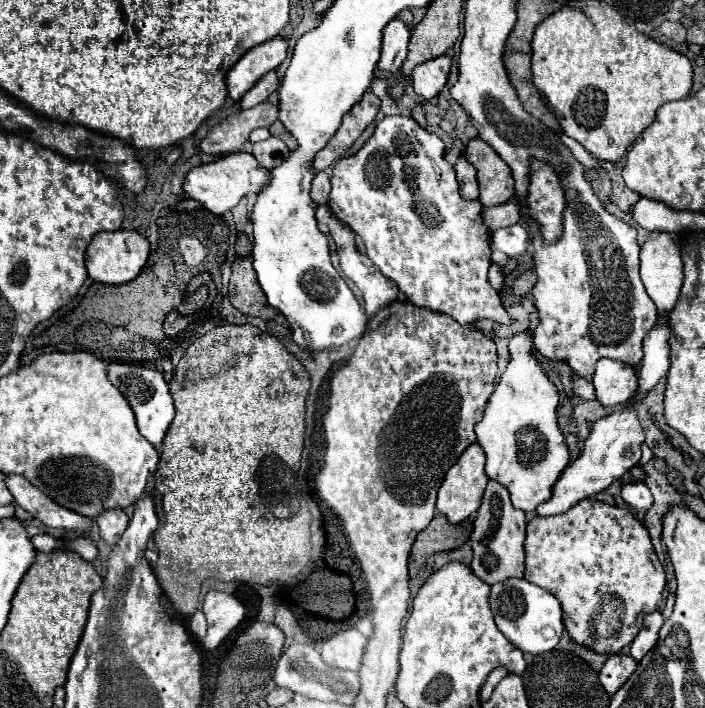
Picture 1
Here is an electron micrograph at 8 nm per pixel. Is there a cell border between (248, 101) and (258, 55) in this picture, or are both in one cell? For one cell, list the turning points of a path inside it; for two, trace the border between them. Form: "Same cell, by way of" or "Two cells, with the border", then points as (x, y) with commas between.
Two cells, with the border (239, 102), (267, 72), (276, 70)

